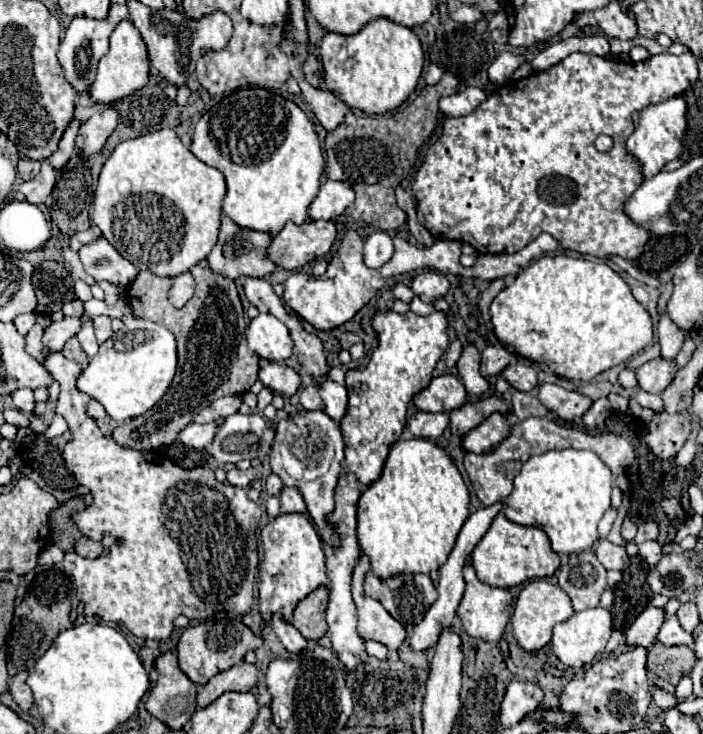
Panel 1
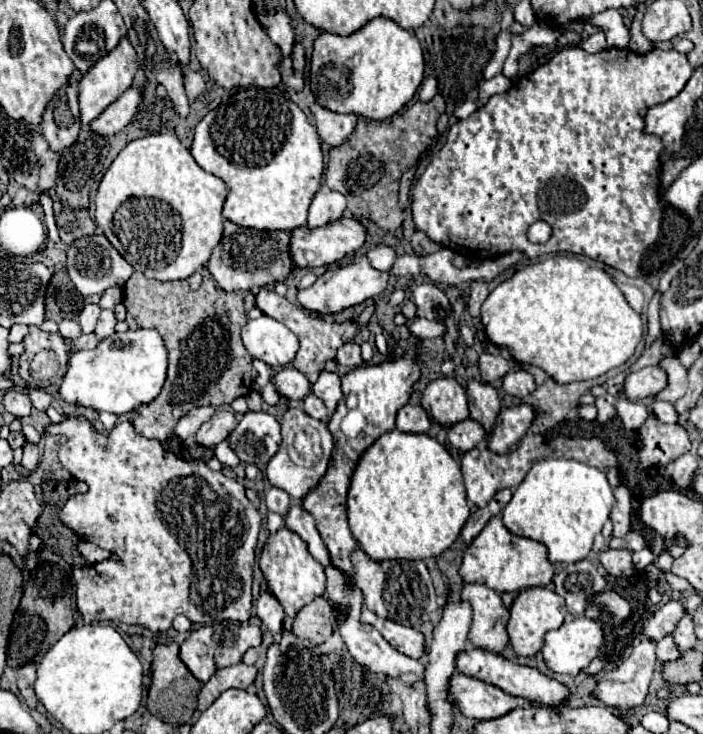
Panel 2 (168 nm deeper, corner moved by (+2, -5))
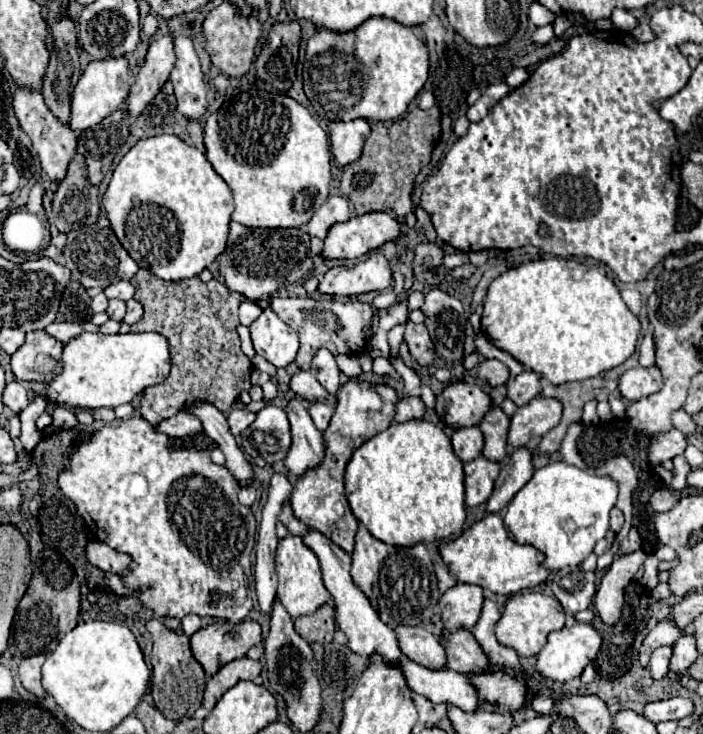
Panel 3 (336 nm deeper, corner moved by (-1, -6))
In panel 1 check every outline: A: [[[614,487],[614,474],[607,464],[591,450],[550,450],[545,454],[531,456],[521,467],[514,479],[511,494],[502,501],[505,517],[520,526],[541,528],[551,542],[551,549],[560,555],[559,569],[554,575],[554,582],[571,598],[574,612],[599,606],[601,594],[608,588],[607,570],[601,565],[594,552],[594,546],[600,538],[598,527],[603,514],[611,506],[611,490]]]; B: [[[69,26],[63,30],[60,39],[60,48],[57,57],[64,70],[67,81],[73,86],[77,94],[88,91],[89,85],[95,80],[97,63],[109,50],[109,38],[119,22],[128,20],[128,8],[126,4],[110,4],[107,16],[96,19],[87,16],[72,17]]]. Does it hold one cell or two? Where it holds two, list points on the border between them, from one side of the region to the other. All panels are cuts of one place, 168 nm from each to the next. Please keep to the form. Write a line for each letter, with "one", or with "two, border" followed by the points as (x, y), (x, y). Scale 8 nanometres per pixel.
A: two, border (592, 548), (577, 553), (560, 555)
B: one

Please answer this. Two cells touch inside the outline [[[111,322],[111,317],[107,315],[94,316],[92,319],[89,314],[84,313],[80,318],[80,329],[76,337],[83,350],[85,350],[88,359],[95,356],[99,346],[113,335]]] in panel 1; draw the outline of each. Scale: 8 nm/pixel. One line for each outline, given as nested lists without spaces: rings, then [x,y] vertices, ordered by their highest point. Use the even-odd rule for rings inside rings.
[[[84,313],[80,318],[80,329],[79,332],[77,332],[76,337],[78,338],[83,350],[85,350],[88,359],[95,356],[95,353],[98,352],[100,344],[97,342],[94,333],[94,323],[89,314]]]
[[[94,316],[92,319],[94,323],[94,333],[98,344],[103,344],[108,338],[111,338],[114,331],[111,329],[111,317],[105,316]]]

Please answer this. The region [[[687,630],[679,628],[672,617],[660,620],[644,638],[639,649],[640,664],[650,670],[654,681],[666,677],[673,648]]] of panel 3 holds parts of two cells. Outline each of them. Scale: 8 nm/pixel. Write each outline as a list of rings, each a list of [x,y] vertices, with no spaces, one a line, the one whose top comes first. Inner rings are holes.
[[[672,617],[660,620],[644,638],[639,649],[640,664],[647,667],[653,650],[662,646],[674,646],[687,630],[679,628]]]
[[[662,646],[653,650],[647,668],[650,670],[649,675],[651,675],[654,681],[660,681],[661,678],[666,677],[672,652],[673,648],[670,646]]]

